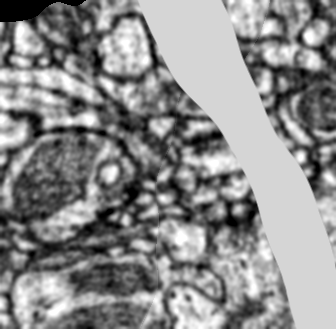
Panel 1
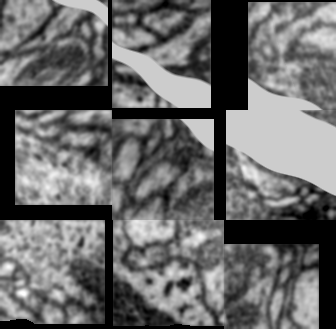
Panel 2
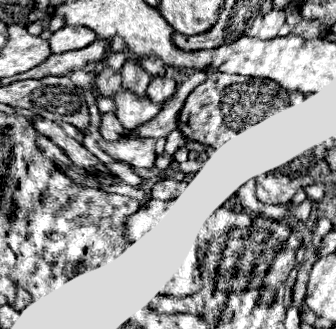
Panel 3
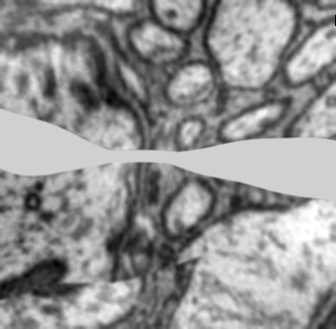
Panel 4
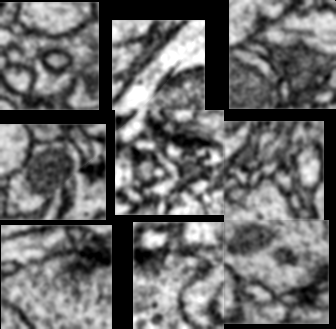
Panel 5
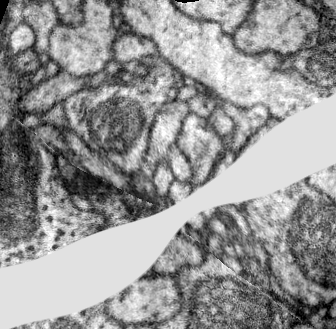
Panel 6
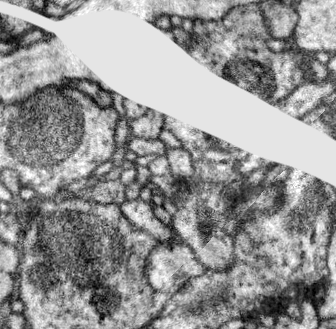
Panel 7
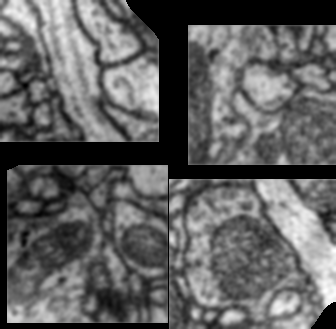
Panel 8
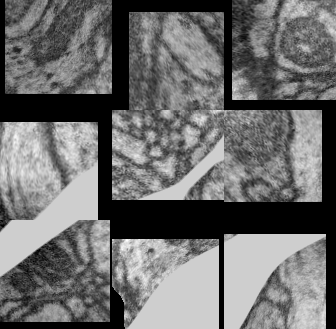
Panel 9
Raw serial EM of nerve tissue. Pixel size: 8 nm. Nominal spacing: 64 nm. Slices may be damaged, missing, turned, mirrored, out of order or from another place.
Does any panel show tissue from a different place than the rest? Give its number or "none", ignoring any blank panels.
4

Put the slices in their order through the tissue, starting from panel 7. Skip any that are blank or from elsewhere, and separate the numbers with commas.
7, 9, 6, 8, 3, 2, 1, 5

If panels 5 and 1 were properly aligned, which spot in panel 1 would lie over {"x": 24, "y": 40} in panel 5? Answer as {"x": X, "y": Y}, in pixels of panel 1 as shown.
{"x": 288, "y": 0}

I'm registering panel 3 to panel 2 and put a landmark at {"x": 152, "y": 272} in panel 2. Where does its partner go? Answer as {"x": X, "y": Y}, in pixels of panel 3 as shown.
{"x": 170, "y": 319}

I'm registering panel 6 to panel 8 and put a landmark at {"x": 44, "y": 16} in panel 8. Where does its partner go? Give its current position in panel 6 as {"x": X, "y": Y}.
{"x": 159, "y": 38}

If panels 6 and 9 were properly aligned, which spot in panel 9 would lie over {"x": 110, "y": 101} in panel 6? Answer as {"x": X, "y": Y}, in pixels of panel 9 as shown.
{"x": 316, "y": 27}

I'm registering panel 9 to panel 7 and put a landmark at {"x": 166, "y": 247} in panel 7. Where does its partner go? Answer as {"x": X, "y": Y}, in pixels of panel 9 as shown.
{"x": 209, "y": 50}

